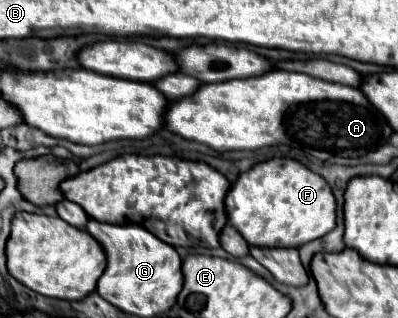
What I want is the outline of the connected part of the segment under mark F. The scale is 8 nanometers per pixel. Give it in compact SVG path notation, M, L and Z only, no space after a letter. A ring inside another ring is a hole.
M271 158L237 178L225 198L225 210L229 222L251 246L299 248L333 230L337 200L331 186L299 160Z

